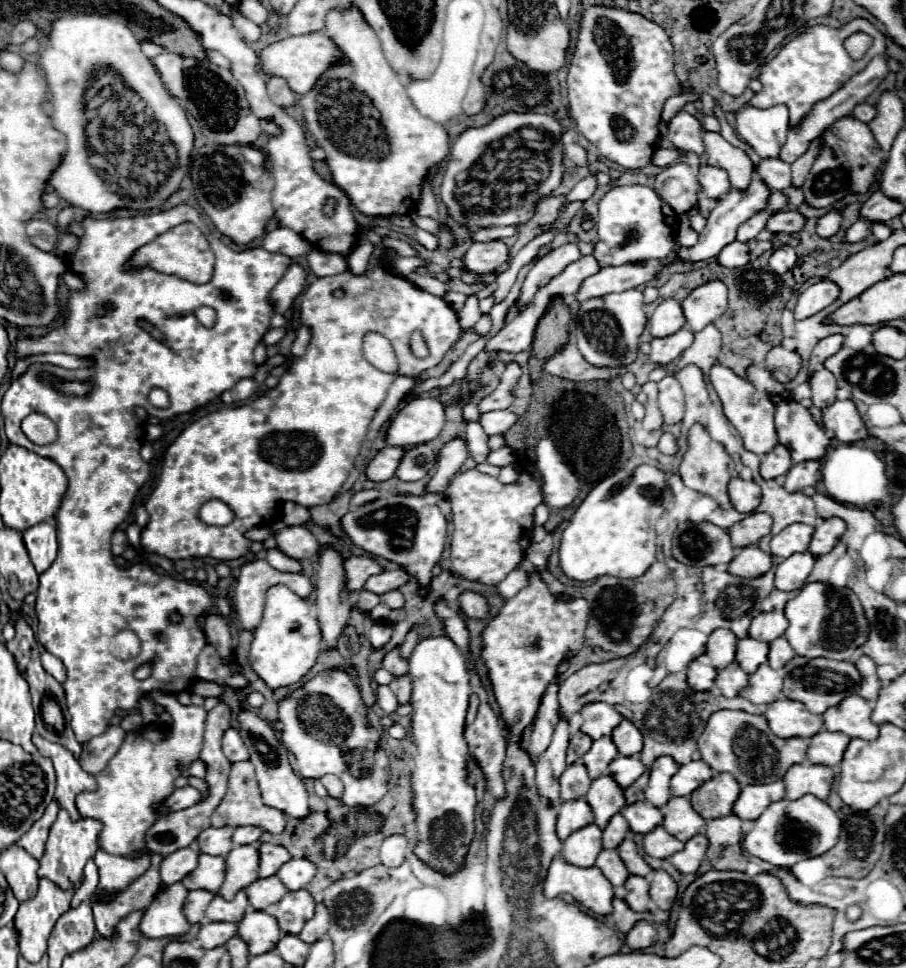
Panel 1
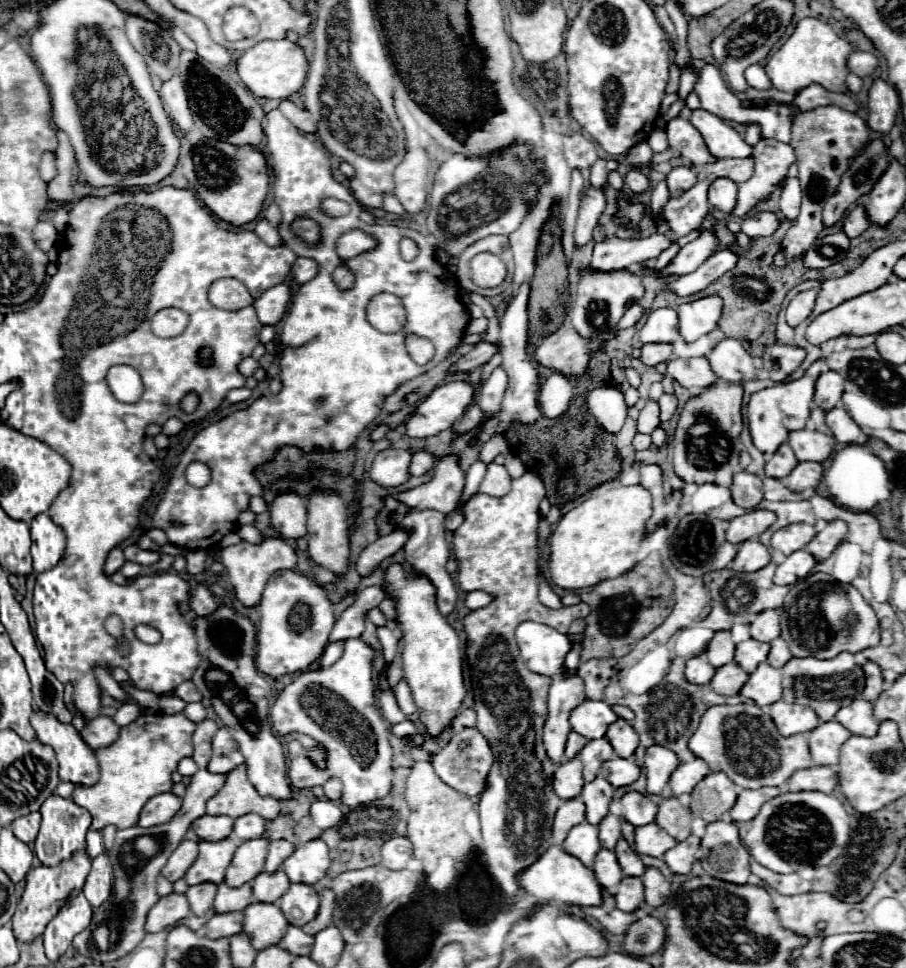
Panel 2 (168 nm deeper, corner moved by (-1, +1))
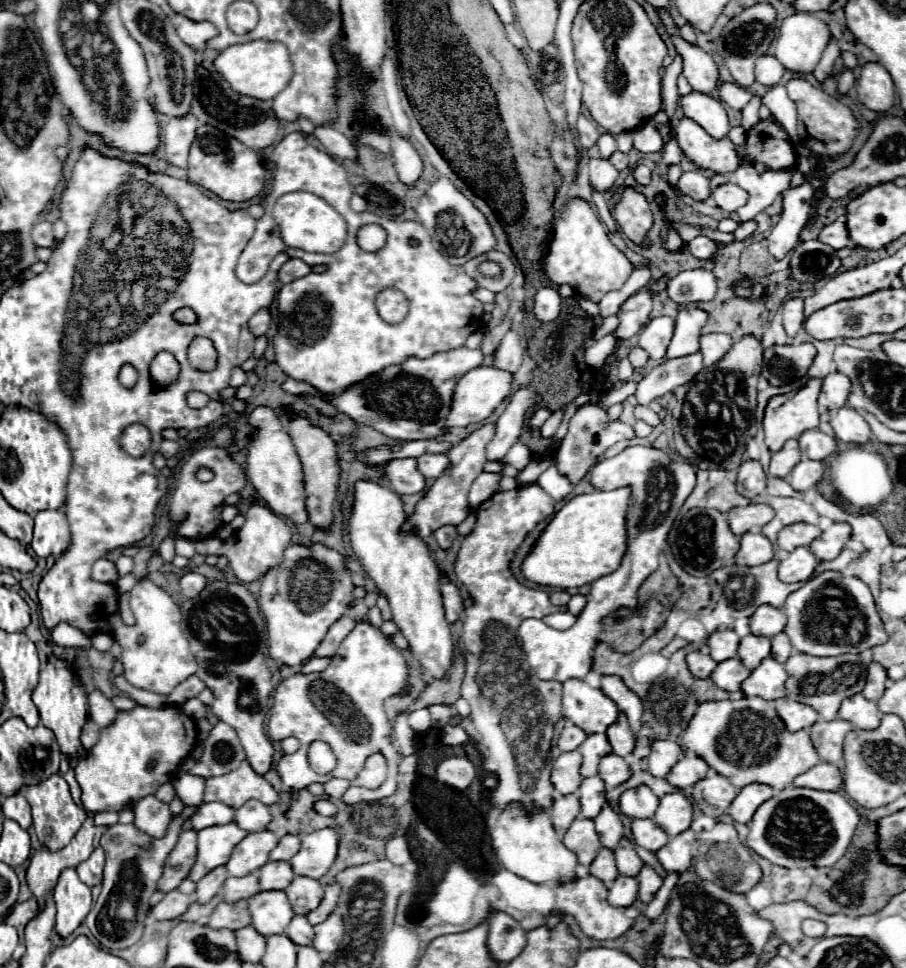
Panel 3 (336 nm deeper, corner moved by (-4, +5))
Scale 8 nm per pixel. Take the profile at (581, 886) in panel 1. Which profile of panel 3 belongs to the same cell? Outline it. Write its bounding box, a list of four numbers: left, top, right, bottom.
[492,803,578,883]

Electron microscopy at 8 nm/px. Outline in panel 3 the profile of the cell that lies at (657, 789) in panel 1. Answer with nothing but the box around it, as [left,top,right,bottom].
[648,741,682,777]

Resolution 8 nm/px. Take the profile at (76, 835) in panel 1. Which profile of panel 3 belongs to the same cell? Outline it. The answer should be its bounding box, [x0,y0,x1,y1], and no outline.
[22,775,88,851]

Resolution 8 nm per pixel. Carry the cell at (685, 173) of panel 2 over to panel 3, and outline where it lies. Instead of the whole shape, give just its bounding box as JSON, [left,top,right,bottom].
[678,171,710,201]

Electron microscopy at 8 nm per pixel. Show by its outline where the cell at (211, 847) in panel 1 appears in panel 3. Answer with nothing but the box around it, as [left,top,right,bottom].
[190,803,234,831]

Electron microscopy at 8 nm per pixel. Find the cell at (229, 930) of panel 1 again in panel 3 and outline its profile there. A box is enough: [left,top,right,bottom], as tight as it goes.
[208,901,250,931]

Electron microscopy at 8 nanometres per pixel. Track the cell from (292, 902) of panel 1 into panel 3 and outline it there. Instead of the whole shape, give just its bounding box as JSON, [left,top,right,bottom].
[286,877,324,915]

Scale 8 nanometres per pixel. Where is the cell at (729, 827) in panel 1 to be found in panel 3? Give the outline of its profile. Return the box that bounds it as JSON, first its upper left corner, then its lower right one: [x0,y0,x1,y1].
[694,823,760,893]

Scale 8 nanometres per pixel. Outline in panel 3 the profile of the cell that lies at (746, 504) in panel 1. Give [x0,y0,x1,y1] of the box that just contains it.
[736,461,766,499]

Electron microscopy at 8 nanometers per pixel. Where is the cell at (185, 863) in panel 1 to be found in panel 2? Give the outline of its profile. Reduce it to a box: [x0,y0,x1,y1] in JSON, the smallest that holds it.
[161,841,197,883]

